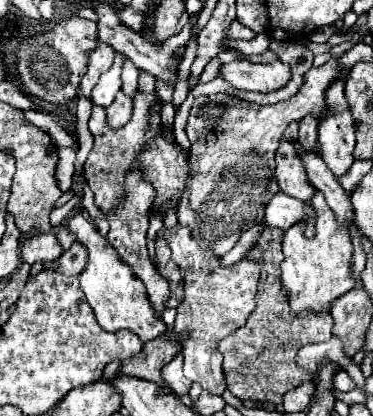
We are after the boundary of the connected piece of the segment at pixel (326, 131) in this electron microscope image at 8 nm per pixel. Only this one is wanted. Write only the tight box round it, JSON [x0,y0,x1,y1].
[318,79,354,177]

